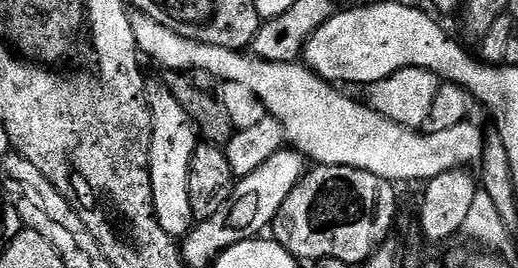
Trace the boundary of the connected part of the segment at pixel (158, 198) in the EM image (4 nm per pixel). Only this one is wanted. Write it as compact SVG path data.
M165 83L146 85L146 102L150 105L150 181L154 213L164 226L164 234L185 238L196 221L192 214L192 202L188 202L188 170L194 147L200 142L194 124L188 118L184 106L167 90Z

